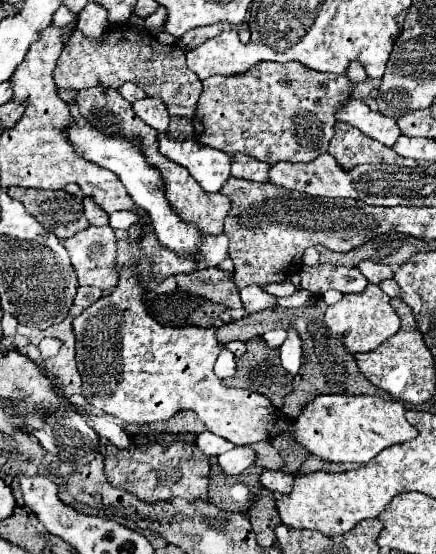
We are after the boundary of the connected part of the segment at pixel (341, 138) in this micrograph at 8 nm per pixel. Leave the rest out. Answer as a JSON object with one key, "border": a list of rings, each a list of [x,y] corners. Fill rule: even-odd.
{"border":[[[349,123],[335,125],[335,137],[329,145],[329,153],[343,169],[353,169],[363,164],[395,164],[417,167],[417,161],[397,155],[391,147],[367,137]]]}

